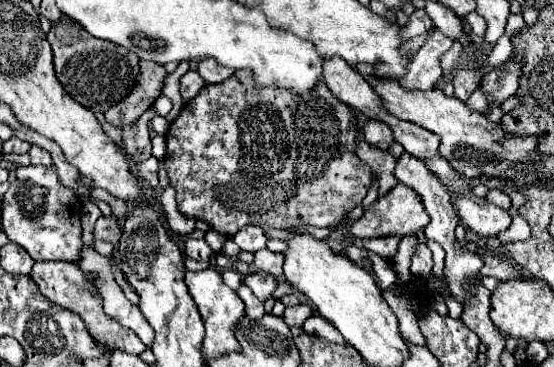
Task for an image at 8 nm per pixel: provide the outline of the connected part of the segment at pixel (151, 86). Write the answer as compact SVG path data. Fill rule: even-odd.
M141 62L139 66L139 84L131 90L127 100L121 100L105 112L105 120L113 126L123 128L127 124L135 124L141 118L141 114L161 96L163 80L167 76L165 68L151 62Z

